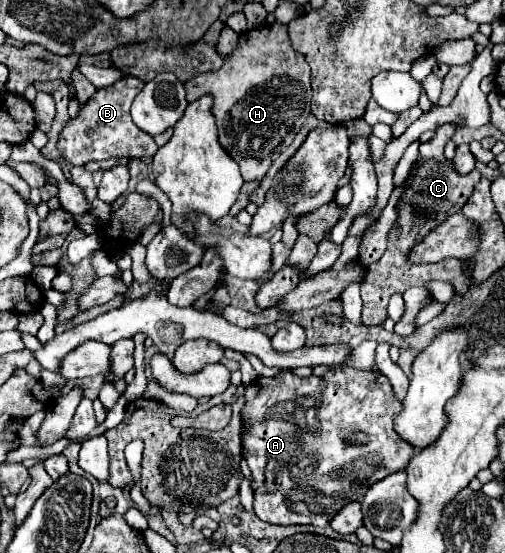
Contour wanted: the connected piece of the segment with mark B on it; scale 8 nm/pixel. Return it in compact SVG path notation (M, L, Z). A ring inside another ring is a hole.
M127 77L109 87L97 89L87 103L79 105L77 117L69 119L59 135L57 149L61 153L61 159L73 167L81 167L89 161L105 161L111 157L153 157L157 153L157 143L151 135L147 135L133 123L129 113L129 107L137 93L143 89L143 85L145 83L141 79Z

